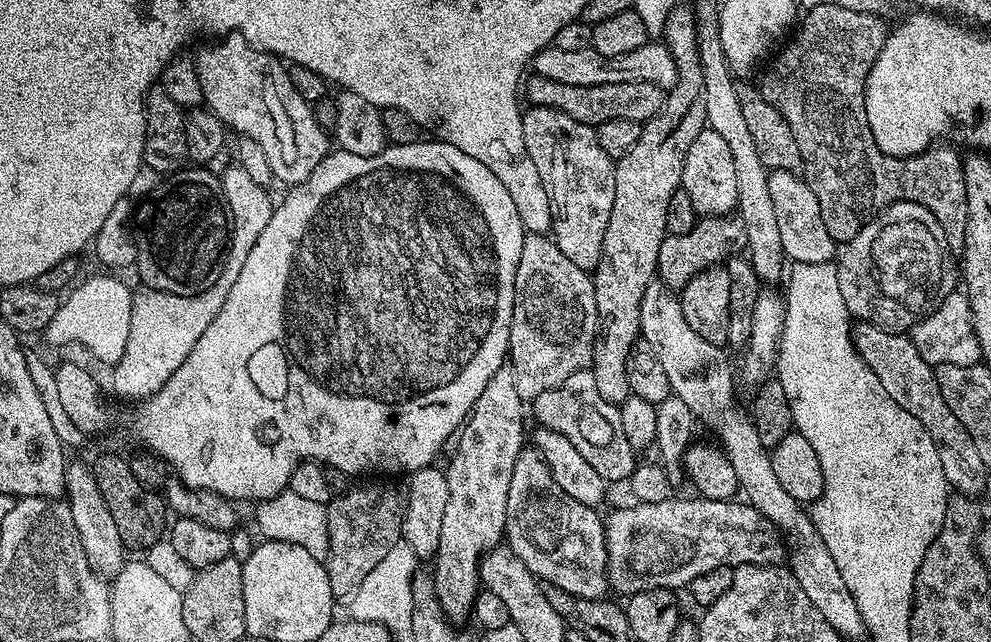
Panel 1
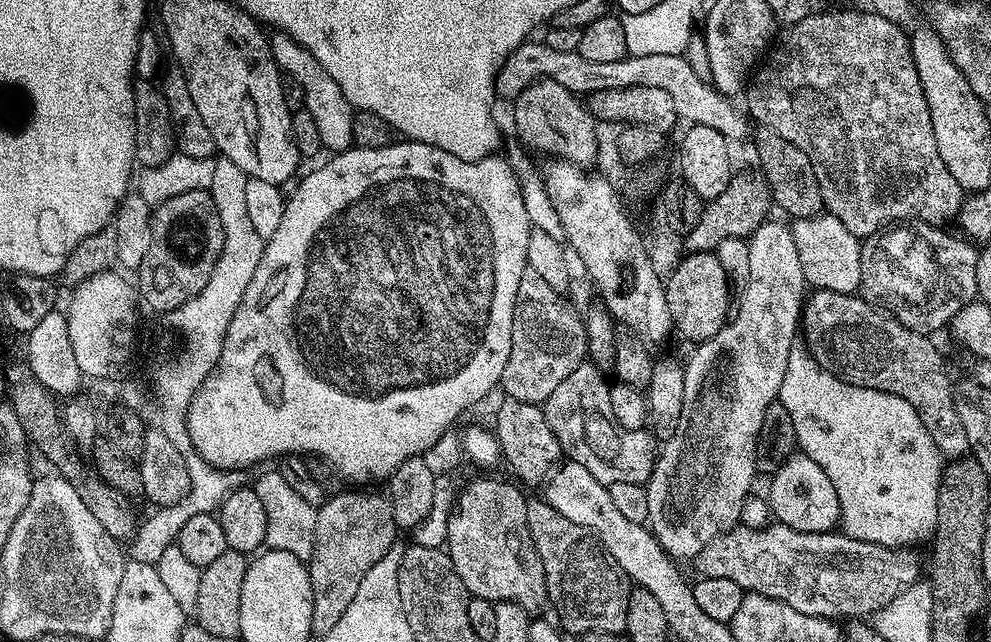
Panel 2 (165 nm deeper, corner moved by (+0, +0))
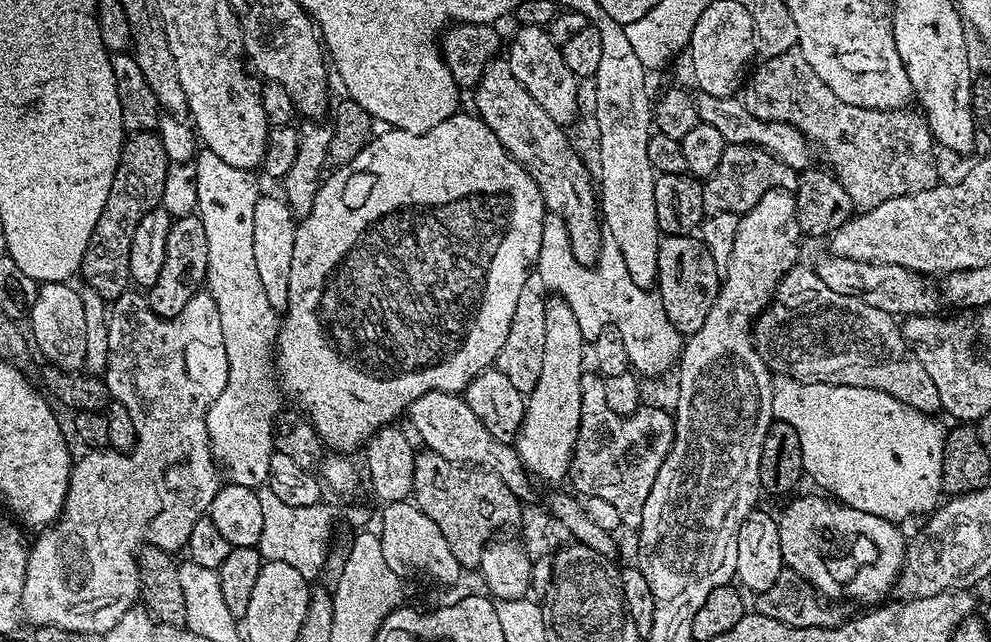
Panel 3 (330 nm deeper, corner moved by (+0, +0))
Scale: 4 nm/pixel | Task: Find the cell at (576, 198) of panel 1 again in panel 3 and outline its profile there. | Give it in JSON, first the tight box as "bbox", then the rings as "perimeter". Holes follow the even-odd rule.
{"bbox":[506,26,581,126],"perimeter":[[[520,26],[512,36],[512,45],[507,45],[506,59],[510,66],[510,74],[526,86],[530,98],[554,118],[561,126],[569,126],[576,120],[580,112],[580,84],[581,81],[566,66],[561,45],[555,44],[550,38],[547,28],[538,26]],[[508,52],[508,53],[507,53]]]}

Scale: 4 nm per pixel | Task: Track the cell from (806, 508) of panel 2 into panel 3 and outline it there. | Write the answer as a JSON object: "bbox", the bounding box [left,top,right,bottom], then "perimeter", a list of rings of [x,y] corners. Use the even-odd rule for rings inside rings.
{"bbox":[778,495,906,606],"perimeter":[[[797,495],[792,498],[797,500],[789,499],[784,513],[778,516],[778,539],[781,542],[783,567],[792,569],[811,583],[821,597],[829,596],[832,600],[840,600],[843,596],[849,596],[860,604],[868,604],[864,606],[879,605],[887,597],[884,595],[893,591],[896,579],[900,577],[900,567],[904,564],[906,536],[900,533],[901,525],[886,518],[878,518],[874,514],[866,514],[862,510],[849,508],[827,495],[816,495],[820,496]]]}

